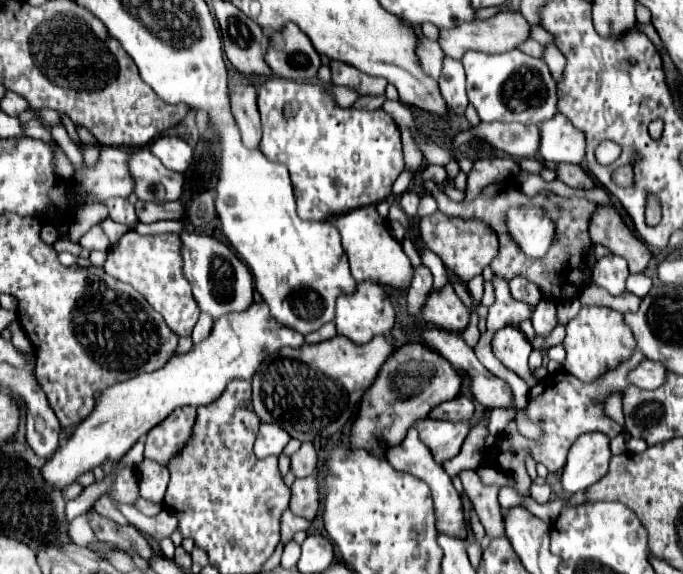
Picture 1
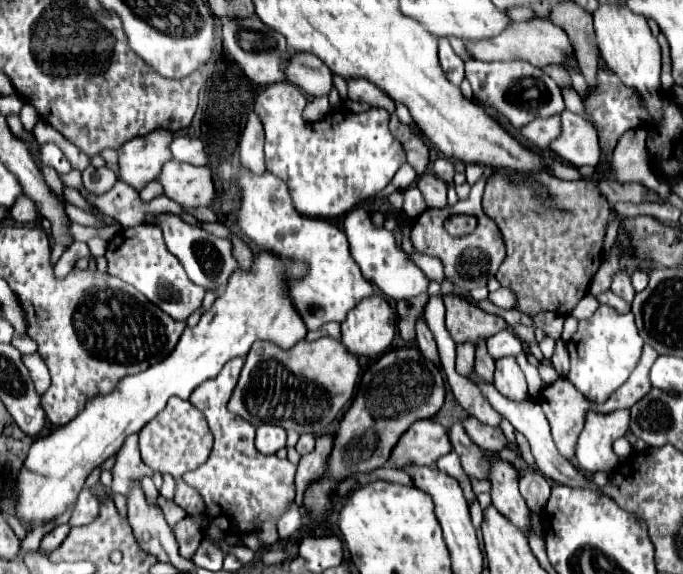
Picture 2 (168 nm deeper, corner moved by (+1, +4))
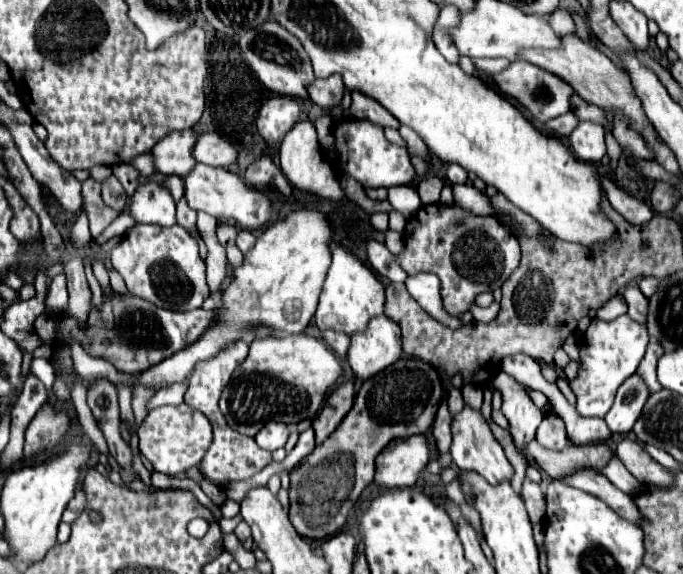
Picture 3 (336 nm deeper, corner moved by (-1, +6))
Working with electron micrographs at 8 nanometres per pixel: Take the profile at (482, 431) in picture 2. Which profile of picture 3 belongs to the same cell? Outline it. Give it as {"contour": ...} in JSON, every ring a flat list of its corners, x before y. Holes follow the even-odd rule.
{"contour":[[569,439,569,444,563,450,547,450,537,440,529,442,527,456,553,480,561,480,569,472,577,472,577,468,597,468,601,472,607,462,613,458,613,450,605,442,593,442,585,446,575,446]]}

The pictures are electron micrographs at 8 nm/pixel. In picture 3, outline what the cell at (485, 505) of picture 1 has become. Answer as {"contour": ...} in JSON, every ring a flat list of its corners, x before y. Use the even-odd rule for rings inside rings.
{"contour":[[449,388,449,410,451,410,451,414,455,414,455,412,459,412,463,406,463,400,461,400,463,396,461,396,461,390,459,388]]}

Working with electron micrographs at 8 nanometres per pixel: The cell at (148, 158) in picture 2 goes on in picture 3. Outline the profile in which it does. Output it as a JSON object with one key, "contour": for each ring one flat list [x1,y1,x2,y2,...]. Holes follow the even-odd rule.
{"contour":[[181,130,181,132,169,132,163,140,159,140,153,146,155,166,161,174,177,174,187,176,193,170,193,144,197,142,195,130]]}

